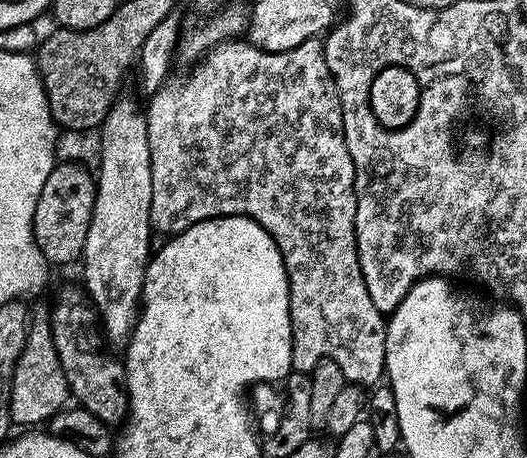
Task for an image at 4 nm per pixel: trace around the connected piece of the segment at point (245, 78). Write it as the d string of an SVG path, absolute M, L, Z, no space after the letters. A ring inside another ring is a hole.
M242 39L224 41L210 50L182 82L171 80L163 84L150 97L150 106L145 106L146 130L148 131L148 151L152 165L152 207L150 223L155 230L165 235L183 233L201 221L213 217L250 217L276 243L284 259L286 274L290 277L290 326L292 327L292 369L309 373L317 361L332 359L336 367L346 376L347 382L355 387L374 387L383 380L386 372L386 321L384 315L372 303L360 271L360 259L356 247L356 195L354 194L354 164L352 155L344 143L340 103L332 75L328 71L326 51L321 40L315 39L300 43L288 51L273 53L257 49L255 45Z

